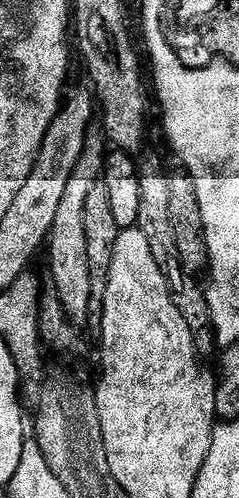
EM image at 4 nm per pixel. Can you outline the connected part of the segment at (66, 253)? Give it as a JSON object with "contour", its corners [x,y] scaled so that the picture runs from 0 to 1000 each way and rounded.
{"contour":[[[377,269],[356,283],[356,303],[331,315],[331,331],[314,331],[314,347],[297,347],[297,363],[280,363],[280,380],[230,434],[230,452],[213,452],[197,482],[205,552],[222,558],[213,576],[238,584],[280,641],[322,653],[372,641],[381,620],[381,530],[364,526],[364,466],[347,452],[347,418],[364,412],[381,380],[397,380],[397,371],[431,359],[448,287],[410,271]]]}

